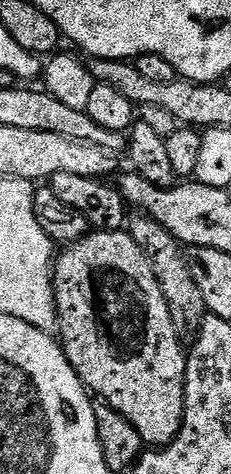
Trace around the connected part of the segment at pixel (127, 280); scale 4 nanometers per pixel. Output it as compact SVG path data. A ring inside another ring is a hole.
M125 230L94 231L57 252L52 264L52 282L58 310L56 331L62 352L82 384L101 402L116 409L116 413L128 417L136 425L143 444L154 449L169 447L186 416L187 352L176 333L176 325L172 325L172 313L168 313L160 281L152 273L152 265L140 245Z

